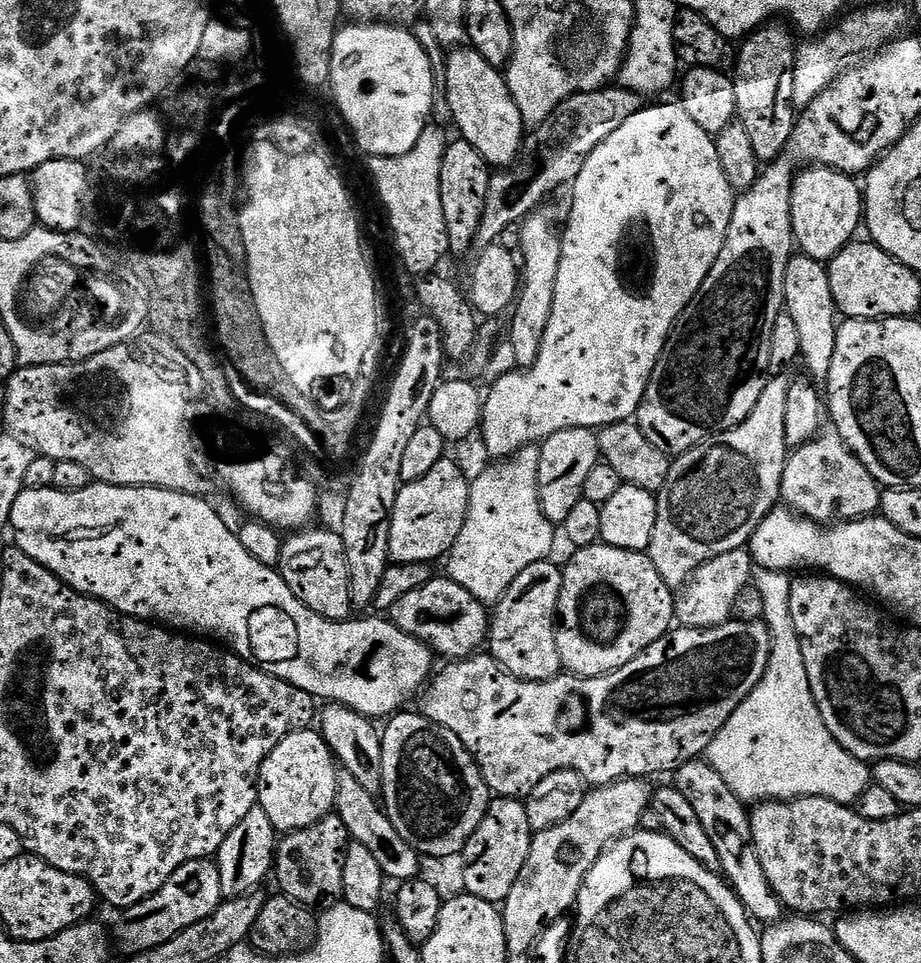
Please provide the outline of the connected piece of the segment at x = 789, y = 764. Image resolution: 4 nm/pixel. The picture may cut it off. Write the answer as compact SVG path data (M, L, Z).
M757 567L754 587L762 598L762 619L772 630L772 650L762 682L730 714L726 726L710 742L706 759L730 790L745 802L767 799L795 800L798 796L821 796L851 805L855 796L870 788L870 768L854 758L830 734L816 705L802 658L802 642L790 614L793 577L786 572Z

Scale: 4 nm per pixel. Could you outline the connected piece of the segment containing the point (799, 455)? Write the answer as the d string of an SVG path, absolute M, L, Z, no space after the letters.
M821 435L789 455L780 483L783 501L817 522L847 522L873 515L880 507L881 485L839 435L831 435Z

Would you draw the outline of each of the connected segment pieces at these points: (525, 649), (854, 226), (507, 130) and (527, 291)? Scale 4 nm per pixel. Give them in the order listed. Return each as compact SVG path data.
M546 559L526 566L490 616L490 655L503 671L519 680L553 680L562 672L556 625L564 574L559 563L552 563Z
M809 167L797 175L792 185L792 235L799 251L805 256L821 262L833 260L847 244L853 243L856 231L861 231L864 216L862 188L855 184L847 172L838 172L835 168Z
M464 50L453 51L448 60L448 108L453 122L460 127L459 135L468 140L489 165L515 165L526 140L526 125L510 94L505 73L490 66L482 54L460 51Z
M533 214L520 224L522 285L510 312L512 329L508 332L509 338L512 339L512 356L516 359L517 369L520 370L530 369L536 364L542 338L546 338L546 326L550 326L554 282L558 282L561 233L546 217L540 215Z

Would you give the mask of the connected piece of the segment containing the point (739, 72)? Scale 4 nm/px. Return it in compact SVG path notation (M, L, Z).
M772 27L757 28L751 33L741 43L745 44L739 45L734 65L738 122L746 126L756 159L761 162L777 159L778 154L783 153L780 151L791 145L792 129L797 122L792 103L797 49L792 48L791 38L782 29Z

